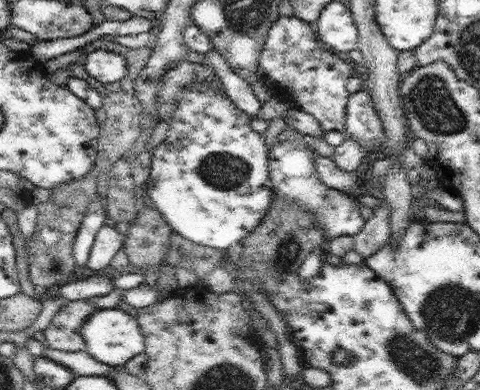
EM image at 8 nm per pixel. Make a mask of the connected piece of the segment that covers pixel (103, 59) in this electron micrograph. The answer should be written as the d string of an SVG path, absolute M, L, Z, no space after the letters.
M95 50L86 54L84 66L94 79L105 83L121 81L126 74L125 57L109 50Z

